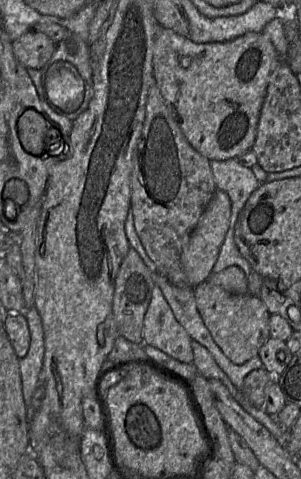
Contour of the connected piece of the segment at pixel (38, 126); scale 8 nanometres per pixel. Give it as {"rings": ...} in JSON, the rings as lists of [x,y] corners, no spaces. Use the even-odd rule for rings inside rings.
{"rings":[[[26,110],[19,117],[18,136],[24,149],[32,155],[45,153],[45,135],[47,124],[45,119],[37,111]]]}

